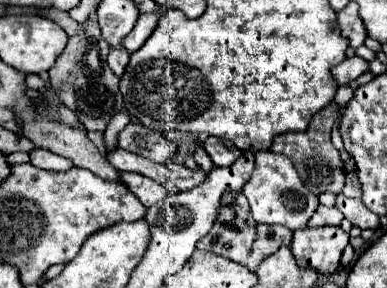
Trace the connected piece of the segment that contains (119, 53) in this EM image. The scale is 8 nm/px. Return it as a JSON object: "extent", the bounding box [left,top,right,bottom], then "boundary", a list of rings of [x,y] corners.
{"extent":[108,48,130,76],"boundary":[[[112,48],[110,54],[108,54],[108,66],[116,76],[120,76],[124,72],[128,60],[130,60],[130,54],[126,50],[122,50],[122,48]]]}

